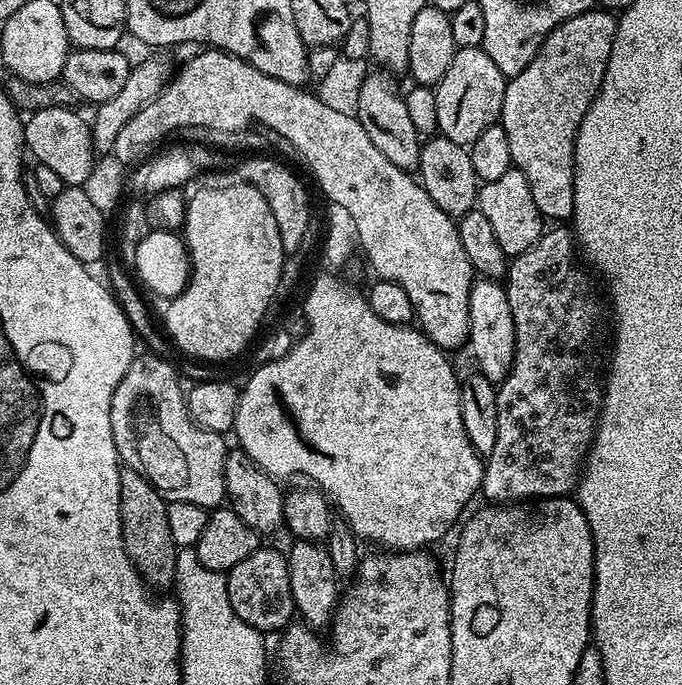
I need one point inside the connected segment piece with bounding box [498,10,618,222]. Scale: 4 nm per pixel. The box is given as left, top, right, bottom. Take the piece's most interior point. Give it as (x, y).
(542, 108)

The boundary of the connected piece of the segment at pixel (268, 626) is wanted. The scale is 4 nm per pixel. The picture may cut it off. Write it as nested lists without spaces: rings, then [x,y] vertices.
[[[267,546],[256,548],[250,558],[242,558],[242,562],[226,575],[230,606],[234,606],[234,614],[238,614],[246,626],[254,626],[262,634],[269,634],[279,633],[293,623],[296,607],[294,594],[290,594],[288,558],[283,551]]]

